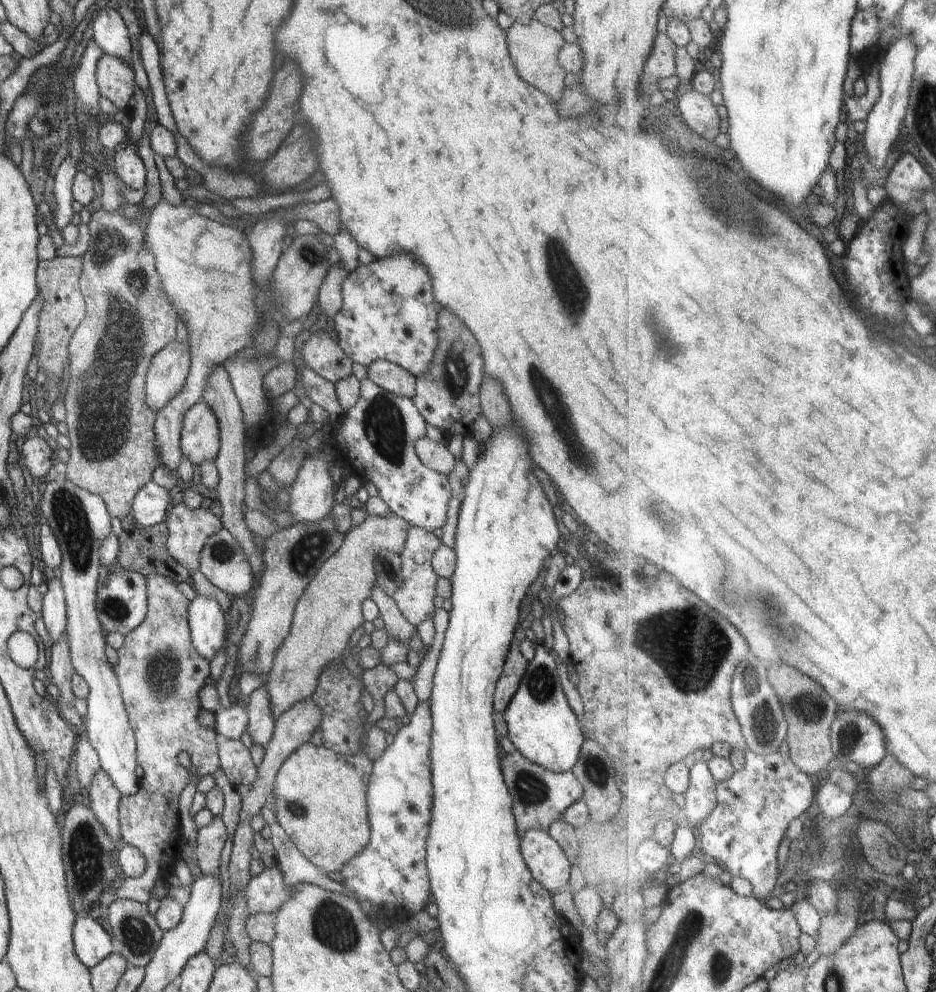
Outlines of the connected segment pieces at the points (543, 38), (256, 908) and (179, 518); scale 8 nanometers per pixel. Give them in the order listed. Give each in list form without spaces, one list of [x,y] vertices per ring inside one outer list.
[[[532,20],[528,26],[520,23],[514,24],[505,31],[507,47],[510,58],[514,63],[518,76],[526,83],[544,93],[550,102],[558,102],[562,98],[565,89],[564,77],[567,72],[558,62],[559,50],[566,44],[562,32],[544,26],[536,20]]]
[[[266,867],[259,876],[251,878],[246,886],[246,900],[250,914],[275,915],[294,889],[295,886],[287,887],[283,883],[283,876],[278,867]]]
[[[183,502],[170,513],[166,539],[167,552],[191,573],[199,570],[199,554],[208,537],[218,534],[221,519],[203,508],[189,509]]]

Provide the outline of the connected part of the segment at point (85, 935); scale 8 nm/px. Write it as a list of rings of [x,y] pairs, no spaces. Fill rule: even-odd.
[[[94,912],[75,918],[73,945],[80,962],[90,970],[114,952],[107,925],[101,924]]]

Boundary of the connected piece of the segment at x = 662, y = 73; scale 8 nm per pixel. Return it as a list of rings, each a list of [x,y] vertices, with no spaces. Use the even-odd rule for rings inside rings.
[[[668,32],[659,33],[653,56],[647,64],[646,79],[670,78],[677,74],[677,44]]]

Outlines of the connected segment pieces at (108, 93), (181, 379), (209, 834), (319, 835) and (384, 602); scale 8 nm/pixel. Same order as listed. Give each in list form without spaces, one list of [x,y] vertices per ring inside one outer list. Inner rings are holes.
[[[104,55],[98,61],[96,76],[101,96],[106,96],[119,110],[129,111],[128,100],[135,94],[133,68],[121,58],[114,55]]]
[[[177,340],[172,341],[151,360],[145,376],[147,405],[161,411],[181,392],[190,370],[191,352]]]
[[[214,817],[212,824],[197,830],[195,848],[197,866],[203,875],[218,877],[220,872],[220,852],[228,838],[227,828],[221,817]]]
[[[304,743],[276,773],[272,793],[277,823],[299,851],[326,875],[338,872],[370,840],[367,786],[372,769],[373,761],[364,753],[341,755]]]
[[[377,584],[373,588],[371,599],[379,608],[379,616],[384,622],[388,638],[408,646],[410,638],[418,634],[417,628],[404,618],[394,599],[388,596]]]

